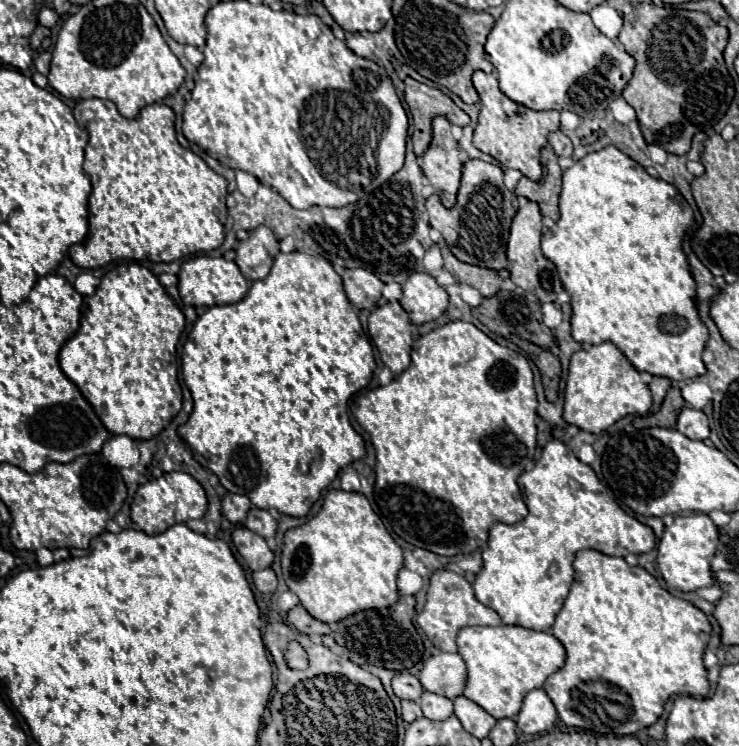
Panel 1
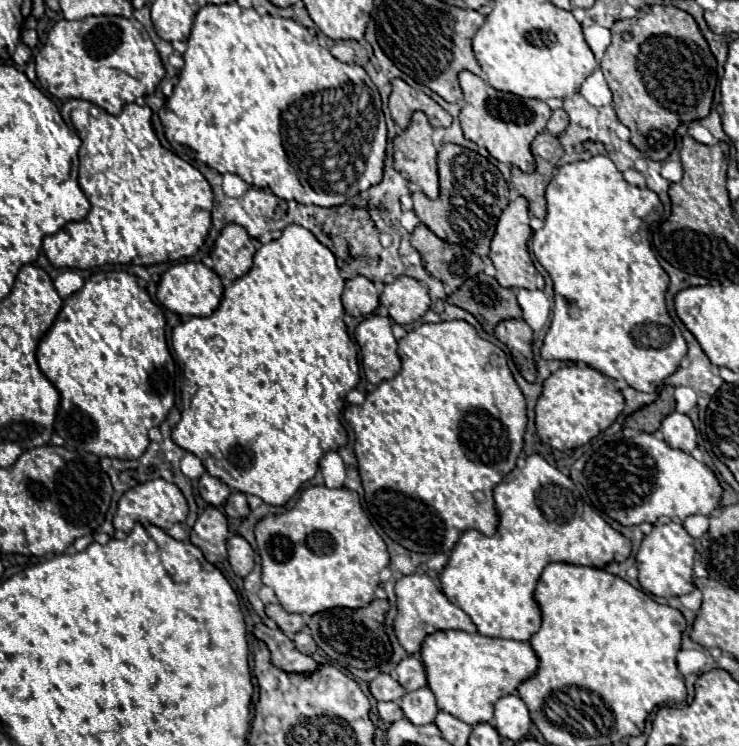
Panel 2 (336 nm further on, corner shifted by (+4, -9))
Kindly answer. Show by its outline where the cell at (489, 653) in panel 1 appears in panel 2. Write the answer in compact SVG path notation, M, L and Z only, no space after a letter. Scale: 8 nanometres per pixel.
M460 630L428 634L420 646L420 658L438 708L470 726L490 722L494 716L494 702L506 694L516 694L520 682L528 680L538 668L538 656L528 642L488 638Z

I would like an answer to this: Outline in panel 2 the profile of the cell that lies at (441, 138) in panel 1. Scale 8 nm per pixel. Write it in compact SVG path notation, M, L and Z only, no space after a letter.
M414 112L406 130L394 138L394 168L410 174L428 198L438 196L438 150L432 144L432 126L424 112Z

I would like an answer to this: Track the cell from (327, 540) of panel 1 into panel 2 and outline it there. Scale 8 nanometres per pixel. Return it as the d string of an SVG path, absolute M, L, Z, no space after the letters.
M310 486L306 488L298 502L284 514L274 514L274 516L264 516L262 520L256 522L254 526L254 536L256 536L256 544L258 544L258 554L262 558L262 582L266 586L270 586L278 598L278 602L282 604L282 608L286 612L294 612L294 614L316 614L316 612L322 612L322 610L328 610L328 608L336 608L336 606L342 606L342 608L364 608L372 602L374 598L374 590L380 586L380 570L388 566L388 550L386 550L386 544L384 540L378 536L378 532L374 530L374 526L370 524L368 516L364 514L362 506L360 506L360 498L354 490L348 490L348 488L336 488L336 490L330 490L326 486Z

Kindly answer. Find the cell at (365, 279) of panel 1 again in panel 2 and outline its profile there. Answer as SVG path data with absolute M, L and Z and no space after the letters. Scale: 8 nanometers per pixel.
M354 276L346 280L342 304L350 316L368 316L380 306L380 294L368 278Z

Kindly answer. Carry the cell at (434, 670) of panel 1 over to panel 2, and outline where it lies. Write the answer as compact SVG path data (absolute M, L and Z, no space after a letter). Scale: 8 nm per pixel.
M418 656L400 660L396 666L396 678L402 684L402 688L408 692L426 686L426 672L424 672L422 660Z

